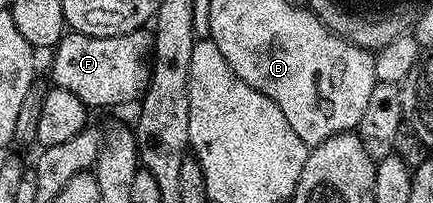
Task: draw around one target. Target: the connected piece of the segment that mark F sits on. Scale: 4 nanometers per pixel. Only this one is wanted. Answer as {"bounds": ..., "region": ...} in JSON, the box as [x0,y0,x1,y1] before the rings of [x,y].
{"bounds":[51,30,152,109],"region":[[[137,30],[130,34],[118,34],[110,38],[87,36],[81,32],[65,31],[64,37],[56,45],[52,56],[51,83],[62,90],[70,90],[89,109],[108,108],[111,104],[124,104],[127,100],[135,101],[148,86],[150,71],[150,53],[152,37],[147,31]]]}

